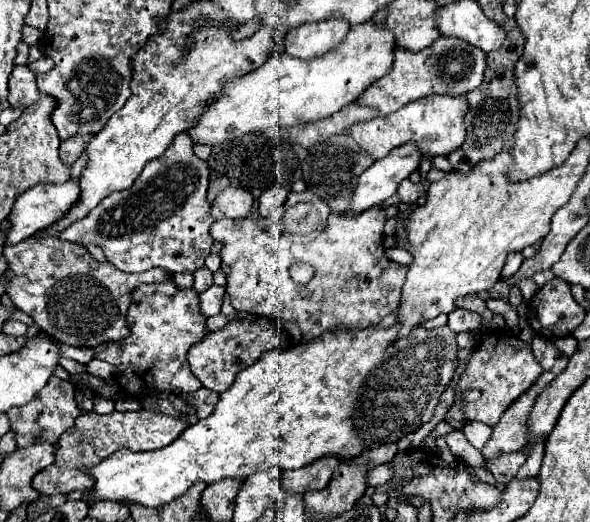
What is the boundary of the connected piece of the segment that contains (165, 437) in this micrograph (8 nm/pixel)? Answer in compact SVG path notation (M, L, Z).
M145 409L135 412L110 412L110 414L86 414L74 422L72 430L66 430L56 442L56 460L52 466L40 470L34 476L34 490L41 495L68 494L72 490L90 490L94 480L82 468L94 468L100 460L112 456L120 448L128 450L156 450L174 442L188 424L166 416L152 414Z

